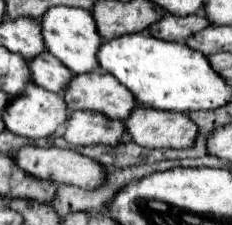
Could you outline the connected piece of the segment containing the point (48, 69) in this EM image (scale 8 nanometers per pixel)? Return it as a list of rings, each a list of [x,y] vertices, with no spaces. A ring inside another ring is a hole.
[[[50,52],[40,54],[38,58],[34,58],[30,62],[30,72],[32,72],[32,80],[56,94],[62,94],[66,90],[66,86],[70,86],[72,78],[76,76],[70,68],[66,68],[58,58],[54,58]]]

